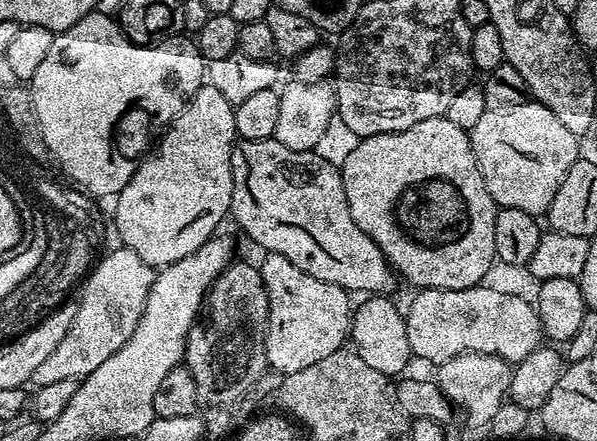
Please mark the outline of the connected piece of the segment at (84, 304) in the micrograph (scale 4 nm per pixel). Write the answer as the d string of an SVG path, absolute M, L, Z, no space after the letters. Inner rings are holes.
M128 247L107 252L88 272L79 288L80 299L76 303L74 325L70 325L70 333L66 333L58 349L54 349L54 353L50 353L50 357L46 357L46 361L34 369L31 386L55 385L63 379L79 381L94 373L102 361L114 357L114 353L118 353L118 349L130 341L155 280L154 268Z

